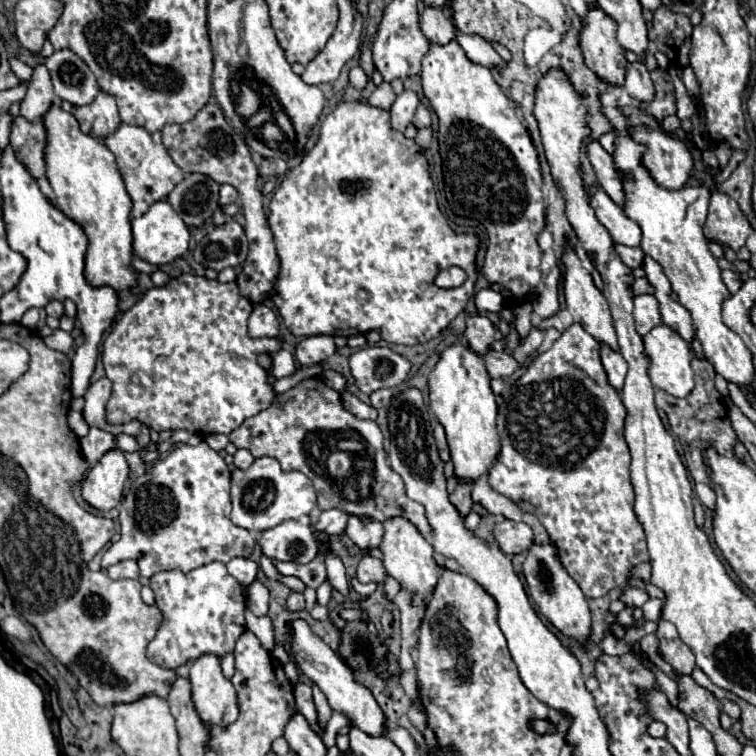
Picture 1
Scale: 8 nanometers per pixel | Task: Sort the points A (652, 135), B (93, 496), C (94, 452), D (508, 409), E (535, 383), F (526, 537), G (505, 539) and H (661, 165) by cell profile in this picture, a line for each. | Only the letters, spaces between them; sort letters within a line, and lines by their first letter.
A H
B
C
D E
F G

